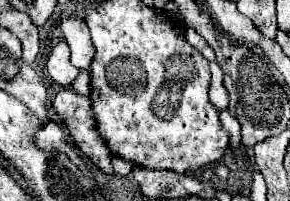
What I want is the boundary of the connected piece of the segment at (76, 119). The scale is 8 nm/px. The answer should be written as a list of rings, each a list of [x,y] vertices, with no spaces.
[[[60,90],[52,100],[52,106],[68,126],[74,144],[104,172],[112,172],[114,154],[104,144],[100,132],[96,130],[96,120],[92,116],[92,102],[88,96],[80,96],[74,90]]]

